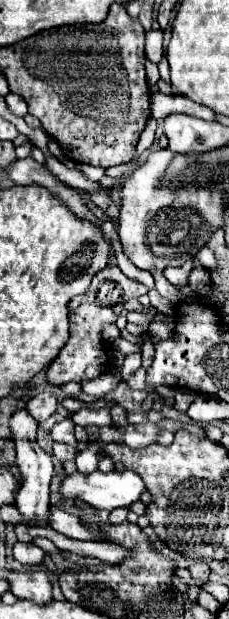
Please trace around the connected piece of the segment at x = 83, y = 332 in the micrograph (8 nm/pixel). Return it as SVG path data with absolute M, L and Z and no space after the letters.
M108 264L96 276L92 278L92 284L86 294L76 296L68 304L68 318L70 318L70 338L60 348L58 356L46 370L46 380L54 386L62 386L70 380L82 382L82 380L94 380L108 372L112 368L110 364L110 352L106 342L102 342L102 330L108 324L114 324L120 312L124 310L124 304L130 298L138 298L140 294L146 294L148 288L140 282L134 282L122 274L122 270L114 264Z

